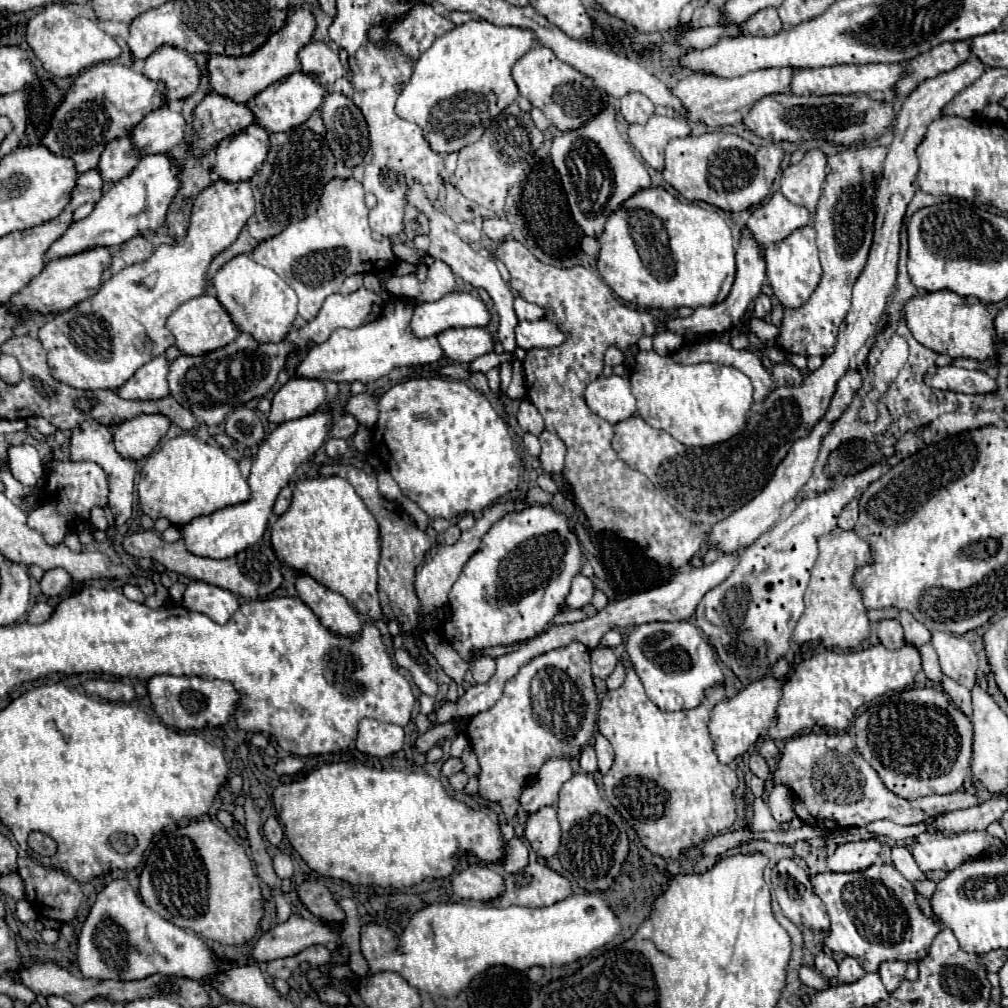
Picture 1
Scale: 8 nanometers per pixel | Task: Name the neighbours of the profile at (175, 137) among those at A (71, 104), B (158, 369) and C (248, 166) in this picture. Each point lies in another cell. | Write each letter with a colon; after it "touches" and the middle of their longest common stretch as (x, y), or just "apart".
A: touches (143, 117)
B: apart
C: apart

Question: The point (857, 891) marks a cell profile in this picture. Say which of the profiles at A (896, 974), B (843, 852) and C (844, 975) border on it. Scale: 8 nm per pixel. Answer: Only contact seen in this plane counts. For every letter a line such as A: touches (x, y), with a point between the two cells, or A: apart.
A: touches (892, 961)
B: touches (854, 871)
C: touches (858, 962)

